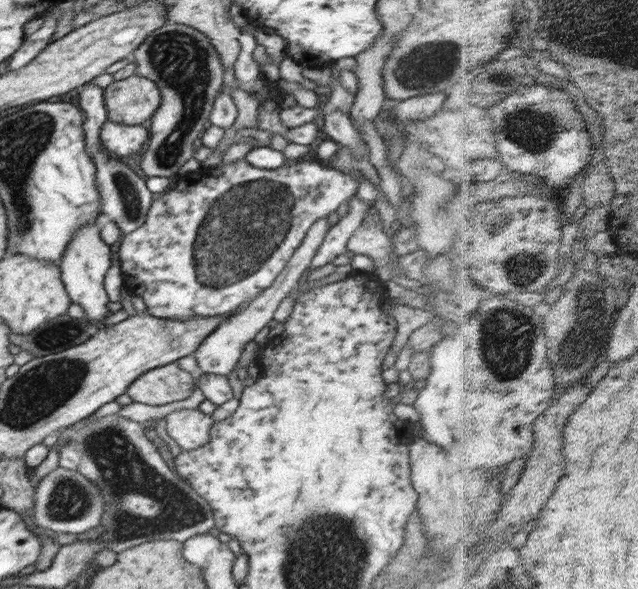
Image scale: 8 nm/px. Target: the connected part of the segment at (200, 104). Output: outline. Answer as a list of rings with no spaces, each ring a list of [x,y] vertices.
[[[167,22],[153,31],[132,53],[135,73],[157,84],[161,102],[152,114],[149,125],[150,143],[140,161],[148,177],[173,177],[180,171],[196,148],[194,141],[206,131],[215,97],[223,84],[223,62],[202,32]]]

